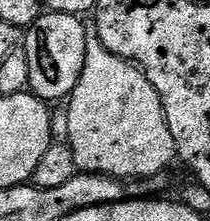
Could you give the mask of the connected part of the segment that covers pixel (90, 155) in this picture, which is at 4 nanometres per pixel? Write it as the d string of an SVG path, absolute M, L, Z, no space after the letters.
M93 21L86 22L85 69L81 69L81 77L72 89L67 105L65 139L71 144L80 172L111 175L114 179L124 181L146 181L155 175L164 174L168 170L167 166L176 162L173 133L169 133L165 109L161 105L161 97L157 97L157 89L153 89L147 76L134 63L110 54L105 49Z

